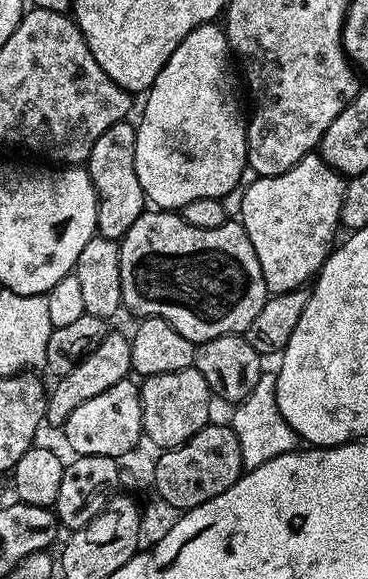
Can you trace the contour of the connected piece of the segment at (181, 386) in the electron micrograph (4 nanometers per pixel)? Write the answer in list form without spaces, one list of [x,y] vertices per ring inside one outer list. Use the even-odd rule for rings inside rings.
[[[192,365],[185,370],[179,372],[163,372],[162,374],[148,375],[140,383],[141,387],[141,428],[146,439],[157,445],[161,450],[170,450],[176,446],[183,445],[187,440],[191,440],[191,436],[195,436],[195,432],[199,432],[205,426],[210,425],[209,418],[209,401],[211,395],[209,393],[209,385],[207,380],[203,380],[203,376]]]

